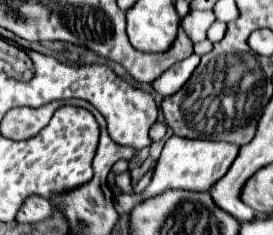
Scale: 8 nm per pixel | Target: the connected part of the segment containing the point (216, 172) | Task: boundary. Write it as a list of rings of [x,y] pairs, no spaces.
[[[173,135],[167,139],[163,153],[155,165],[151,183],[147,189],[139,194],[122,194],[115,196],[114,207],[119,215],[129,214],[135,205],[143,202],[145,199],[155,197],[167,189],[187,189],[187,191],[209,191],[231,167],[239,153],[237,145],[231,143],[219,143],[219,141],[203,141],[203,139],[183,139]]]

